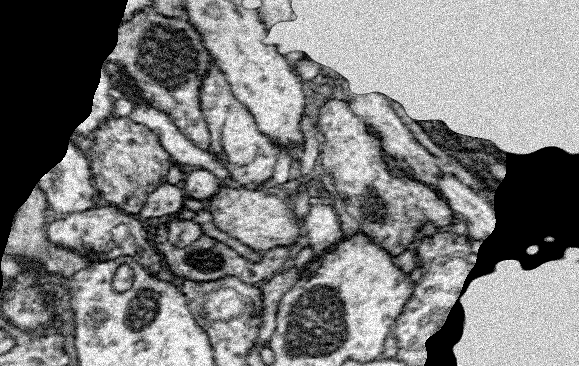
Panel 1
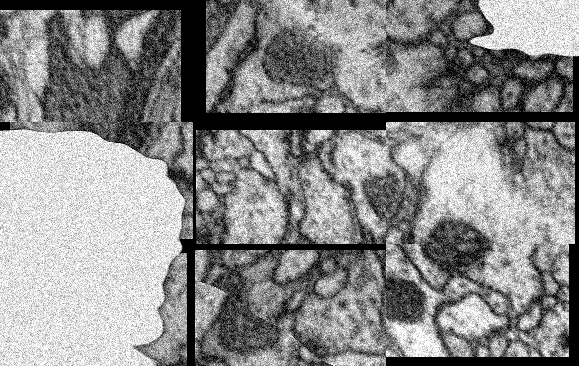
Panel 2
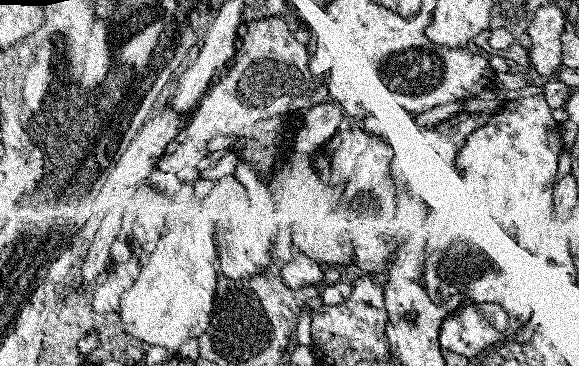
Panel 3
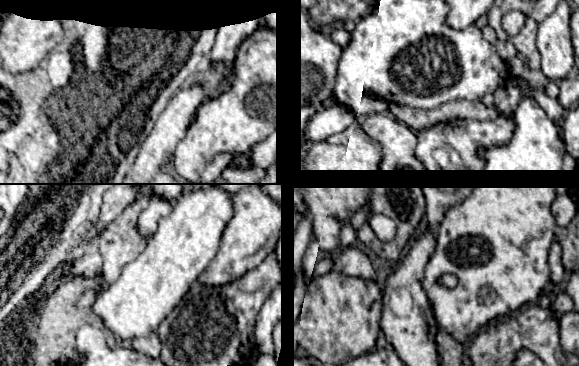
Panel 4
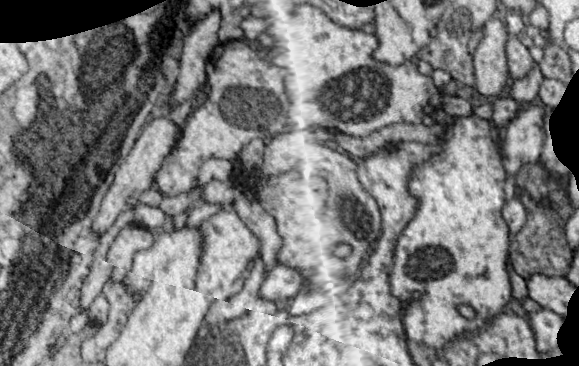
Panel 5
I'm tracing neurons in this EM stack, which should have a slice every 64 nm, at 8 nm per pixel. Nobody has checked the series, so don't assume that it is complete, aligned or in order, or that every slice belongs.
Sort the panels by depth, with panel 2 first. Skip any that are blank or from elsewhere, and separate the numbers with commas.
2, 3, 5, 4, 1

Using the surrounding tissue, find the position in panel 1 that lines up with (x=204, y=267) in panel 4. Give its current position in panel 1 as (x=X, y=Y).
(x=228, y=82)

